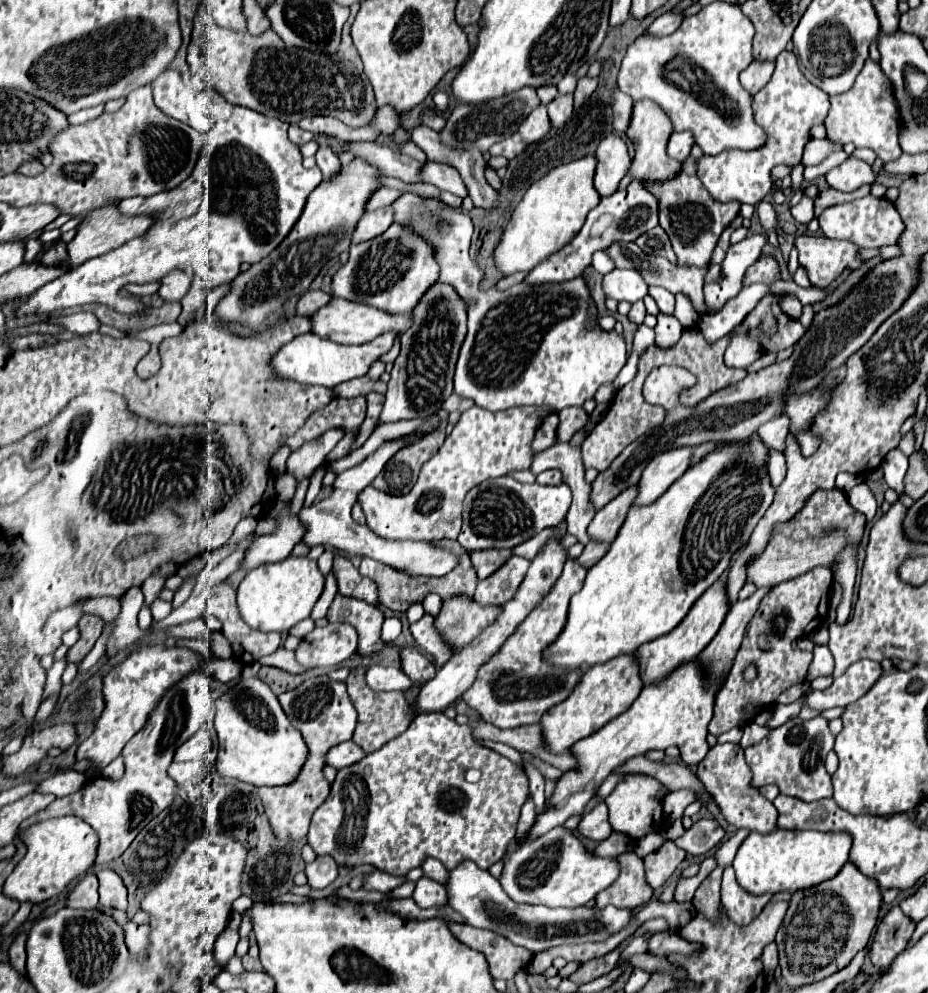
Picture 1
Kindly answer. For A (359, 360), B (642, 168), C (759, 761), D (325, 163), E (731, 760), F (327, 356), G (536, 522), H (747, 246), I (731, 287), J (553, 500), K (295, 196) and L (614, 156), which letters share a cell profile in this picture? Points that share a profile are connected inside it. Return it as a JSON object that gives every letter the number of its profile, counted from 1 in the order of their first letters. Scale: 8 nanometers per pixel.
{"A":1,"B":2,"C":3,"D":4,"E":5,"F":1,"G":6,"H":7,"I":7,"J":6,"K":8,"L":9}

